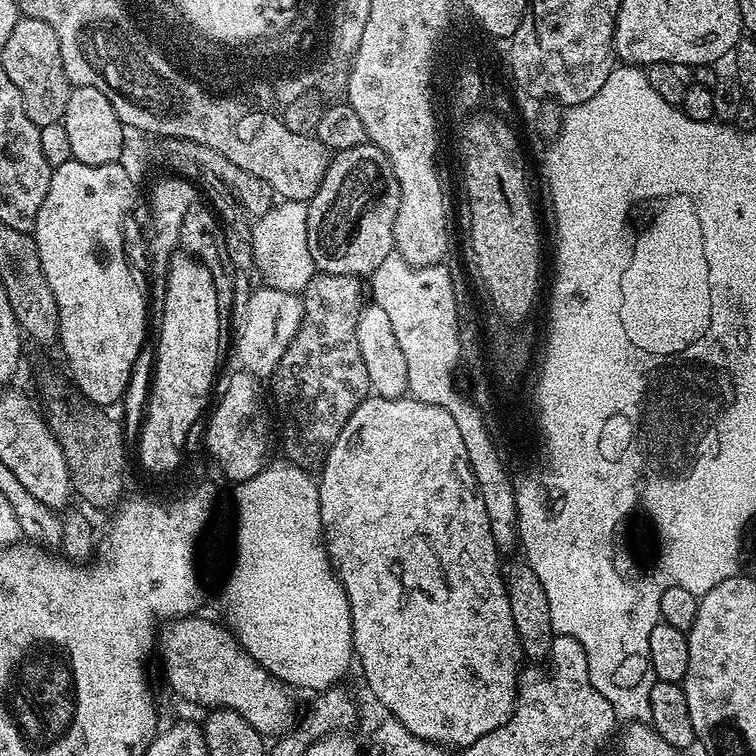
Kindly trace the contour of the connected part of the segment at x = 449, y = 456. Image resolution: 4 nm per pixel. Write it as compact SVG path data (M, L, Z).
M372 394L352 411L323 460L324 469L318 475L320 531L324 547L328 549L328 559L332 561L334 571L348 596L352 619L352 650L358 664L360 660L360 668L364 671L364 680L368 683L369 690L376 695L378 703L384 704L388 711L385 713L390 714L391 719L402 722L402 726L406 726L410 734L435 744L455 749L465 748L482 738L482 734L498 730L498 726L508 721L512 708L516 705L518 643L502 564L496 561L498 549L490 530L490 518L486 518L486 506L482 502L480 491L476 489L468 451L462 442L462 434L458 434L458 424L454 422L454 418L450 418L450 414L446 414L446 410L438 406L423 404L411 398L387 400Z

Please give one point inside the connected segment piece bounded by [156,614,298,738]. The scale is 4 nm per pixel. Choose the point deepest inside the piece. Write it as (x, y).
(203, 666)

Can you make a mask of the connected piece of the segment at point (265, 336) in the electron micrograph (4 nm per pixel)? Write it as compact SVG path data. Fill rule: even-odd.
M261 286L244 304L236 324L236 341L232 344L235 367L256 378L268 378L275 372L282 354L304 320L304 302L297 293Z

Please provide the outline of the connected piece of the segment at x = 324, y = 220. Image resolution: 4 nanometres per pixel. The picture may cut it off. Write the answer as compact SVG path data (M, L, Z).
M365 142L352 149L337 151L329 159L324 175L319 177L315 194L307 201L306 242L317 269L338 276L371 277L373 270L393 255L394 218L398 214L399 201L400 183L379 146Z

